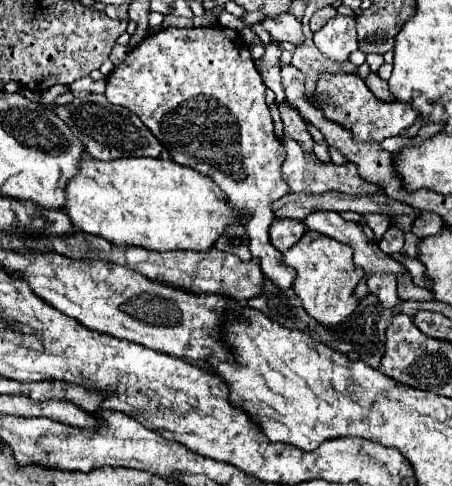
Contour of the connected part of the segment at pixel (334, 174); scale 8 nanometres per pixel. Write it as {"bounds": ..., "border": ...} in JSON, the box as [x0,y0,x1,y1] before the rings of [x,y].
{"bounds":[282,139,380,195],"border":[[[284,139],[282,141],[288,153],[288,159],[282,165],[282,177],[290,185],[292,191],[296,193],[326,193],[326,191],[340,191],[346,195],[368,195],[368,193],[380,193],[376,185],[368,185],[360,175],[356,165],[346,163],[346,165],[334,165],[334,163],[320,163],[316,155],[306,153],[294,139]]]}

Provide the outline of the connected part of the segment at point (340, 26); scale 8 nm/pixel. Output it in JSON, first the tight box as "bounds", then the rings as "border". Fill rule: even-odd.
{"bounds":[314,15,358,61],"border":[[[336,15],[314,33],[314,45],[334,61],[346,61],[358,49],[354,17]]]}

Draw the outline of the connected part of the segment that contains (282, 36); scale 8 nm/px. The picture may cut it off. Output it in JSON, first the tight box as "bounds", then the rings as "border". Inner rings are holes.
{"bounds":[262,15,304,45],"border":[[[280,15],[272,21],[262,21],[264,29],[272,35],[274,41],[290,41],[294,45],[302,45],[304,43],[304,33],[302,33],[302,25],[296,21],[294,15]]]}

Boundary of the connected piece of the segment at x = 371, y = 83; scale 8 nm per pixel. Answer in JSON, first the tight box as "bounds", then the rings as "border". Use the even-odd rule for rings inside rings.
{"bounds":[366,73,394,101],"border":[[[370,73],[366,79],[368,89],[382,101],[394,101],[394,95],[388,91],[388,83],[384,79],[380,79],[376,73]]]}

